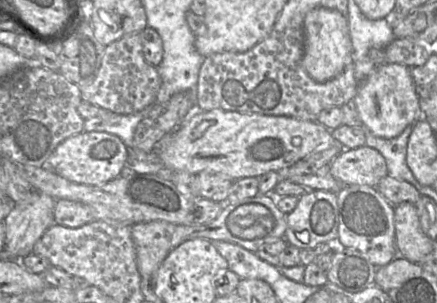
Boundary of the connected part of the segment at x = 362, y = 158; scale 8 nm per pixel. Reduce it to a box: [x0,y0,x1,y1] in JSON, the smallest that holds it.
[330,145,388,187]

